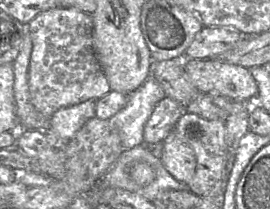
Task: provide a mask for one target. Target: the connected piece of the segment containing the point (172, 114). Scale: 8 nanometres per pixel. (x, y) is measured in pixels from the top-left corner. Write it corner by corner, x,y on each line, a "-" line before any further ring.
165,96
155,106
144,126
144,143
155,144
163,142
175,128
176,122
184,114
185,108
176,100

